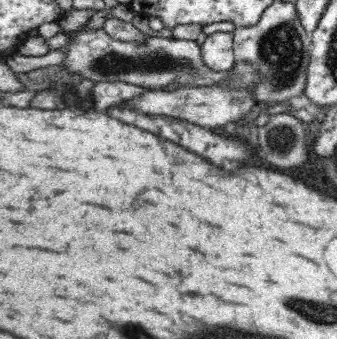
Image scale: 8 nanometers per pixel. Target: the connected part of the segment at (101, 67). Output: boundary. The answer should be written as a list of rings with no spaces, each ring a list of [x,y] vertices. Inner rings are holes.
[[[104,29],[80,31],[67,46],[64,66],[68,74],[78,74],[94,82],[122,81],[156,91],[174,81],[181,87],[200,87],[227,82],[228,72],[209,70],[200,57],[200,42],[148,37],[145,43],[114,40]]]

